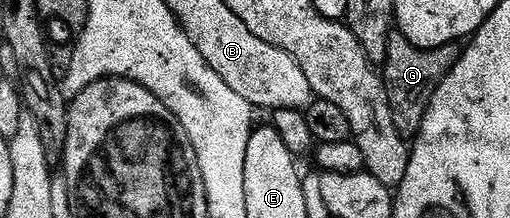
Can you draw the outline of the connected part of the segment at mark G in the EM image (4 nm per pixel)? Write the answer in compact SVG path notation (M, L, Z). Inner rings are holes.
M395 31L390 34L384 62L384 68L386 68L386 73L384 69L384 84L390 110L399 133L417 134L432 95L436 95L440 83L450 74L452 67L456 67L463 52L463 46L458 43L442 45L438 49L417 49L403 33Z

